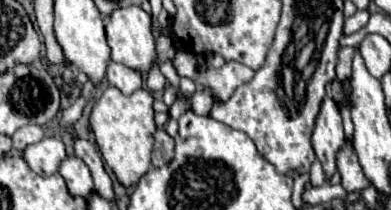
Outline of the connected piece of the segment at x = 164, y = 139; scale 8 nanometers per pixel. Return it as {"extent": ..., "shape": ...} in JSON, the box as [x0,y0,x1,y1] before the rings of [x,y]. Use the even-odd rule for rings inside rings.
{"extent":[152,129,174,167],"shape":[[[158,129],[156,135],[154,135],[152,165],[154,167],[162,167],[162,165],[166,165],[172,159],[172,155],[174,155],[174,139],[166,131]]]}

